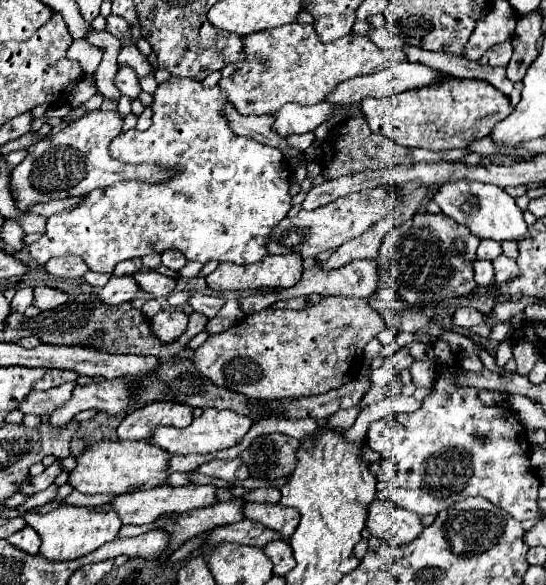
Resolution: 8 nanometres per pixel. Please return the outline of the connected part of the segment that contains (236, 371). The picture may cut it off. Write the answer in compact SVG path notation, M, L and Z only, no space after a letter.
M323 297L317 305L313 307L307 307L307 309L301 309L301 311L291 311L291 309L263 309L263 311L257 311L253 313L251 317L247 317L241 325L235 325L231 327L229 331L223 331L223 333L217 333L217 335L209 335L209 339L199 347L199 351L195 351L193 355L193 363L195 367L199 369L199 373L207 379L211 379L215 385L219 387L227 387L231 391L239 391L247 397L253 397L253 399L299 399L299 397L307 397L307 395L319 395L319 393L327 393L331 389L339 389L343 387L345 383L351 383L351 379L357 377L359 373L359 363L363 363L363 347L373 339L377 337L381 331L385 329L385 321L379 313L371 311L367 301L365 299L347 299L347 297Z

